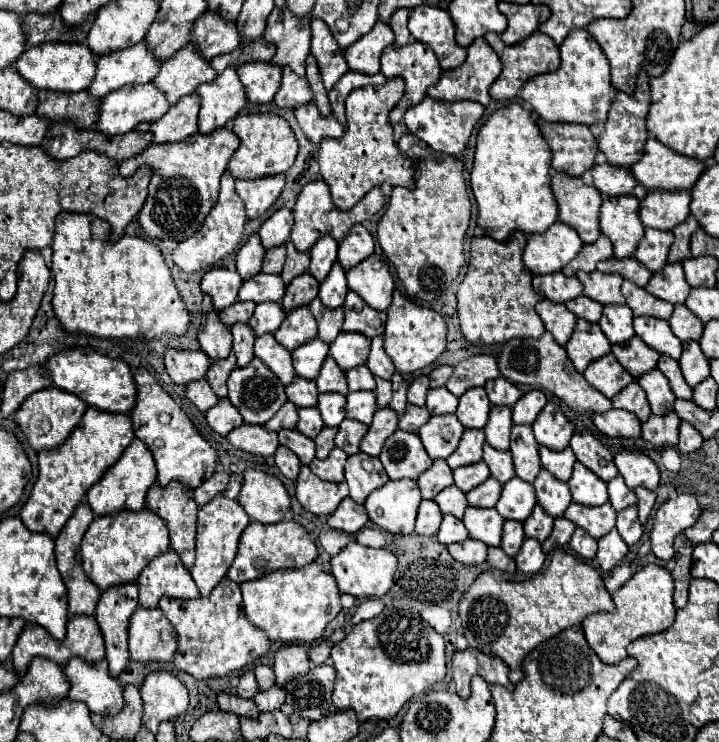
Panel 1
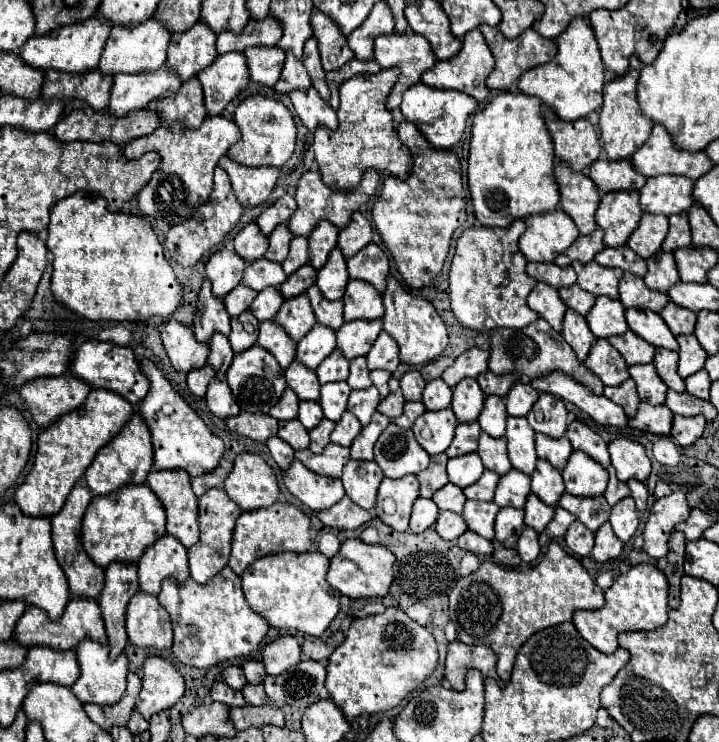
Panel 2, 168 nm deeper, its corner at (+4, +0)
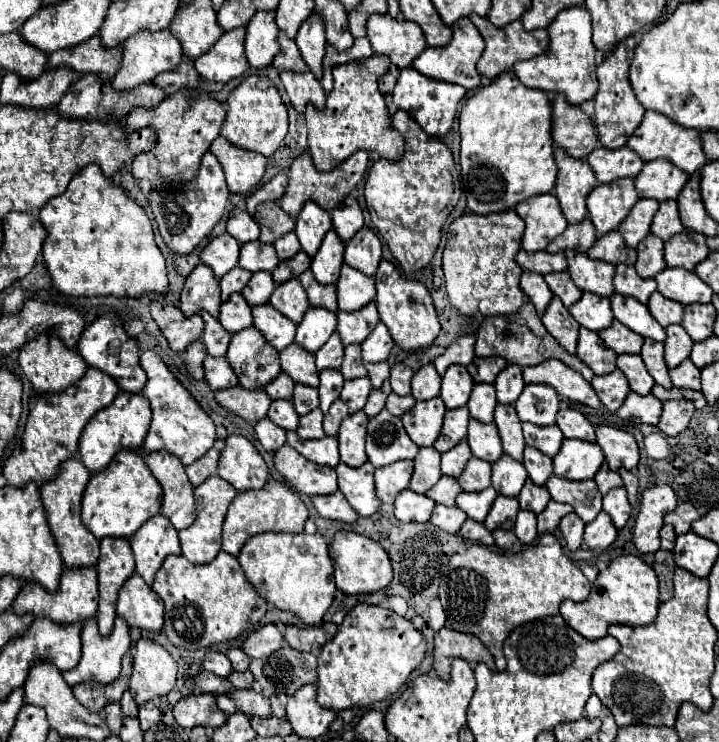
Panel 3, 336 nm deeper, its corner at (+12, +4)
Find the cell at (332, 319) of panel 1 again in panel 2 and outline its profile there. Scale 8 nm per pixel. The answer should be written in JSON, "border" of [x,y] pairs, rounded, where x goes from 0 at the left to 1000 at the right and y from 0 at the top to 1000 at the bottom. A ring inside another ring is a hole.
{"border":[[[437,384],[426,392],[431,408],[434,408],[434,416],[437,416],[437,425],[442,430],[442,435],[470,446],[478,435],[476,430],[476,406],[456,406],[445,398],[445,389]]]}

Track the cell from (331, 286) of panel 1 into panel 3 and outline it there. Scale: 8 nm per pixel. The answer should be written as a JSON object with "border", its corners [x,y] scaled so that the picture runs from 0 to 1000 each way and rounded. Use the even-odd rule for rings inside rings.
{"border":[[[459,309],[442,336],[442,341],[434,349],[434,365],[439,379],[456,384],[456,381],[467,381],[470,371],[473,371],[473,360],[476,360],[476,346],[478,346],[478,325],[467,317],[465,309]]]}

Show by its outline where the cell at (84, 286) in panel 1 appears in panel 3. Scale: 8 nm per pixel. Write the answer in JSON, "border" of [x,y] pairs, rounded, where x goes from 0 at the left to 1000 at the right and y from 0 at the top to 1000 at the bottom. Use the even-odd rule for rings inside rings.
{"border":[[[134,220],[108,230],[95,255],[56,282],[56,298],[67,309],[58,346],[81,392],[100,400],[231,395],[231,354],[214,325],[203,284],[159,241],[147,239]]]}

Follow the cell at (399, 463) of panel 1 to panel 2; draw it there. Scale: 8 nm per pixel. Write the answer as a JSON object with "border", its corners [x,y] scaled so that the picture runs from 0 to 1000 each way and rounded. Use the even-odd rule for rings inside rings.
{"border":[[[548,570],[537,575],[520,602],[520,621],[529,627],[537,643],[581,640],[595,629],[598,613],[576,592],[573,578],[556,578]]]}

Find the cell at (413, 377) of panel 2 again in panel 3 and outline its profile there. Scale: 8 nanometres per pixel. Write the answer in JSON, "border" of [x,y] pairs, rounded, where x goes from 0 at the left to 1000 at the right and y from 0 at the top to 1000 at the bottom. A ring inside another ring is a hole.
{"border":[[[551,489],[542,500],[542,519],[545,519],[545,527],[551,532],[567,532],[570,530],[570,511],[573,511],[576,500],[562,492],[562,489]]]}

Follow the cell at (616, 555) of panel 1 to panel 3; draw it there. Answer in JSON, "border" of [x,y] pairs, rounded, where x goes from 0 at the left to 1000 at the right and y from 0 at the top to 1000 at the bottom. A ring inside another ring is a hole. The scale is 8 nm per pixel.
{"border":[[[834,689],[832,697],[812,710],[812,732],[818,735],[821,743],[846,740],[854,732],[857,721],[860,721],[860,716],[843,689]]]}

